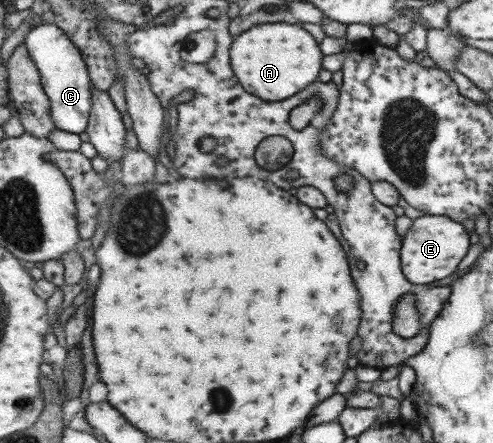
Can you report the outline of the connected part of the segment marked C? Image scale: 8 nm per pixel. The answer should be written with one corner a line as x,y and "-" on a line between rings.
55,22
34,26
25,36
24,43
31,61
39,70
42,89
48,96
51,116
57,129
82,134
87,130
92,113
93,84
80,49

